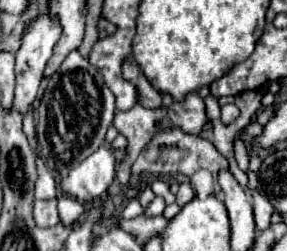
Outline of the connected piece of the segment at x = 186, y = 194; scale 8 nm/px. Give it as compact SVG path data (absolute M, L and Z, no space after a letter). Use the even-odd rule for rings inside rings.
M182 183L180 189L178 189L178 193L176 193L176 203L178 203L180 207L184 207L192 197L194 197L194 191L192 191L190 183Z

